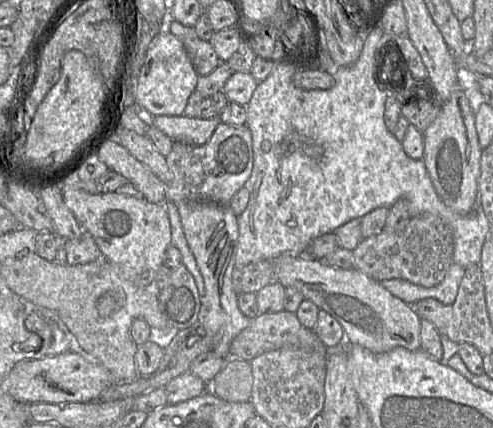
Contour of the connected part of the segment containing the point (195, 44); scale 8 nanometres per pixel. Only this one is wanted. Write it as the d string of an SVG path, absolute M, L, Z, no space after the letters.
M169 19L166 30L171 32L184 46L188 58L198 76L210 74L221 63L209 41L198 37L193 27Z

